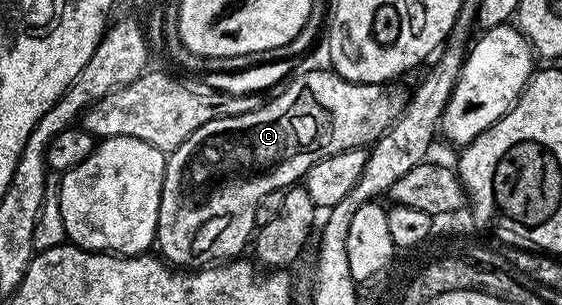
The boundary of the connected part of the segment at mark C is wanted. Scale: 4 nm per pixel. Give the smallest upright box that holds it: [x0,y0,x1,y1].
[155,68,410,268]

